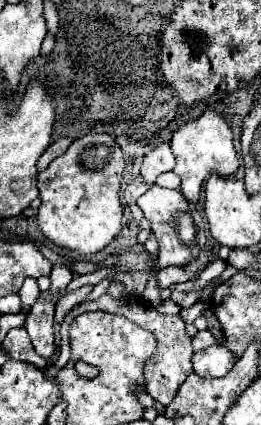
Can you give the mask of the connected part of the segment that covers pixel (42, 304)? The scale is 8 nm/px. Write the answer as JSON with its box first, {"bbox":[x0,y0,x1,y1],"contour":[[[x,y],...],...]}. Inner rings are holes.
{"bbox":[24,300,54,360],"contour":[[[38,300],[26,318],[24,328],[30,334],[30,340],[36,348],[36,352],[40,356],[44,356],[46,360],[54,354],[54,330],[52,330],[52,322],[54,322],[54,304],[46,302],[46,300]]]}

